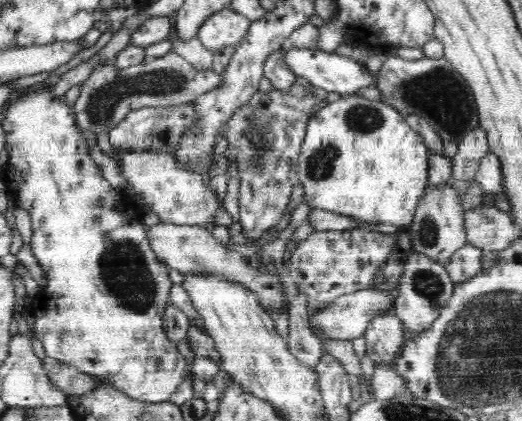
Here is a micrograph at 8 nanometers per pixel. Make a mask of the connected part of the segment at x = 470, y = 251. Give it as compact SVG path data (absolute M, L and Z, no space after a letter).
M467 243L453 253L449 262L444 266L451 282L455 285L467 282L475 274L482 270L481 257L483 252L480 248Z

